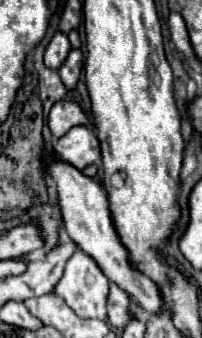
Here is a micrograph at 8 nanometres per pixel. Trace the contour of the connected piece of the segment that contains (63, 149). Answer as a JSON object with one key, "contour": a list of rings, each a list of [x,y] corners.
{"contour":[[[75,126],[73,130],[69,130],[69,134],[59,138],[55,144],[55,154],[79,170],[99,162],[101,158],[99,140],[87,126]]]}

